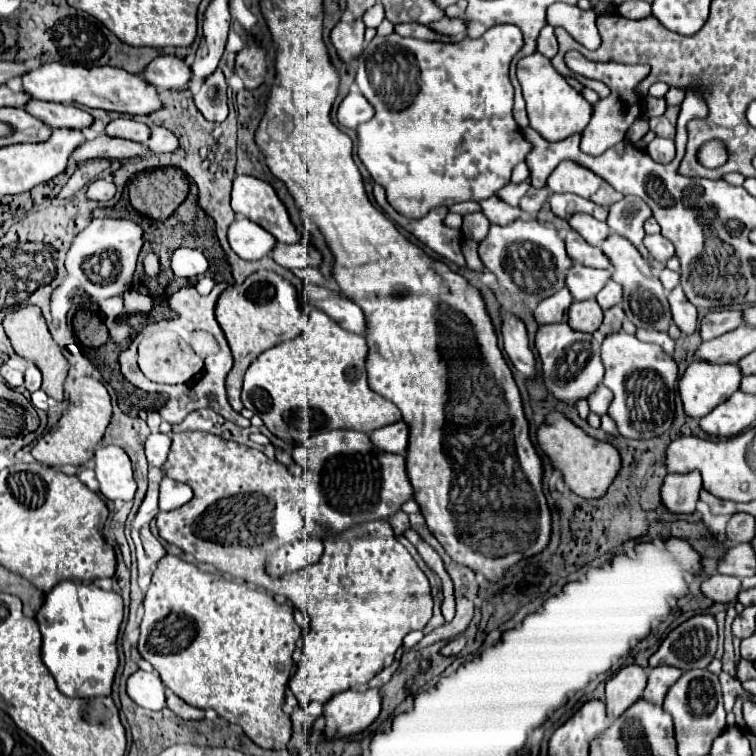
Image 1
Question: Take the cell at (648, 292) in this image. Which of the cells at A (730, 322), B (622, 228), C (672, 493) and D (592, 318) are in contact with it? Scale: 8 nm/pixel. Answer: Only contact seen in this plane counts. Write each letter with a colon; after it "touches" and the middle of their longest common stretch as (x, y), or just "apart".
A: apart
B: touches (629, 241)
C: apart
D: apart

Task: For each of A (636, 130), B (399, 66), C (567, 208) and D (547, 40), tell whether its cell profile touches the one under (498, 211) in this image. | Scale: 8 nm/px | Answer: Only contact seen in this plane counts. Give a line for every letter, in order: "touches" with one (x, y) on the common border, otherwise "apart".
A: apart
B: touches (486, 198)
C: apart
D: apart

